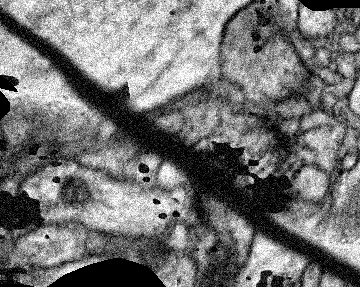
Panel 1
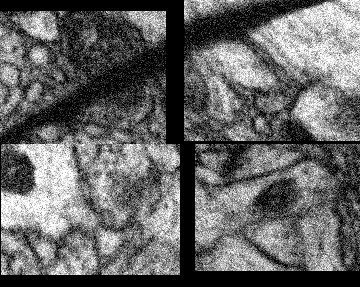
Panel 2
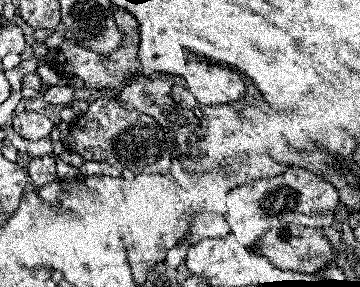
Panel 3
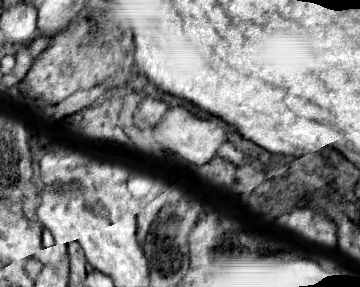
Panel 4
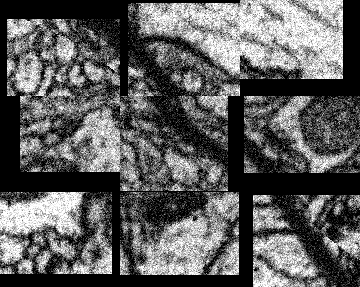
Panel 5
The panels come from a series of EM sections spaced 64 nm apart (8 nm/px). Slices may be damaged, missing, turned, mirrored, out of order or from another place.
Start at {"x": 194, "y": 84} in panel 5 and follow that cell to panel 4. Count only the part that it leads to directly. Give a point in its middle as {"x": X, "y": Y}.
{"x": 146, "y": 114}

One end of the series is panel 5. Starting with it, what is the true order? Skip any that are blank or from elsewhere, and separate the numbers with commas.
5, 2, 3, 1, 4

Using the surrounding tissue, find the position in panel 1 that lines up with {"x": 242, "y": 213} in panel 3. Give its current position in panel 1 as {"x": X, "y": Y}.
{"x": 118, "y": 204}

